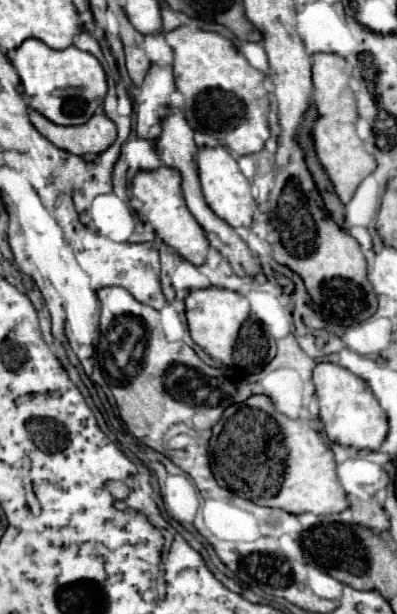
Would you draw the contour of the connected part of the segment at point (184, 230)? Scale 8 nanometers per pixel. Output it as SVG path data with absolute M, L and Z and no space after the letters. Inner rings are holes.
M161 165L159 169L153 169L153 171L139 171L131 183L131 191L133 191L133 197L137 197L143 203L143 215L147 223L169 247L173 247L183 259L187 259L193 265L205 263L209 241L201 225L197 225L197 219L189 213L185 205L185 199L181 193L181 175L177 173L177 169Z

